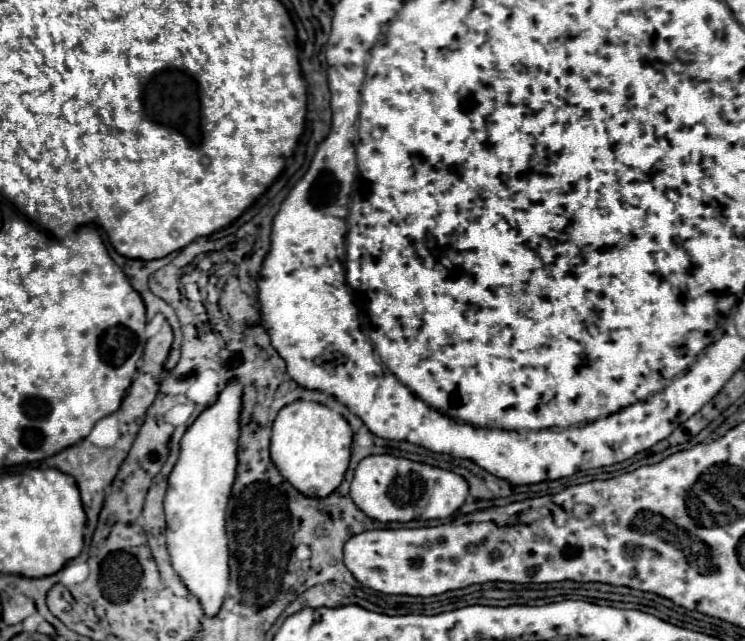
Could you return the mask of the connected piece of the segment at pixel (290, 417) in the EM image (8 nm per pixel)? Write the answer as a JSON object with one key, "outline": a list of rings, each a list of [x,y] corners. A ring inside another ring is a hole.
{"outline":[[[292,402],[284,406],[274,420],[270,458],[274,466],[278,466],[278,472],[300,494],[306,494],[308,498],[326,498],[344,478],[350,462],[350,444],[352,428],[340,414],[314,402]]]}

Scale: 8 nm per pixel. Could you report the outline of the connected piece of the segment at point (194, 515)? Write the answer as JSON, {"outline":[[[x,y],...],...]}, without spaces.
{"outline":[[[232,380],[218,396],[216,404],[206,408],[196,422],[186,430],[180,442],[180,458],[168,478],[168,492],[164,498],[166,512],[166,546],[172,568],[184,586],[198,598],[208,618],[218,616],[228,590],[228,540],[224,512],[230,490],[236,478],[236,448],[238,448],[238,416],[242,386]]]}

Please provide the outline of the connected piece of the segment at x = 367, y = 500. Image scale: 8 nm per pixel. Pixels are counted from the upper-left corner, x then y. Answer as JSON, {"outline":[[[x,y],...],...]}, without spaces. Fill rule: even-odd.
{"outline":[[[390,454],[364,458],[350,484],[354,504],[378,522],[410,522],[452,516],[468,496],[468,484],[462,476],[428,464],[396,458]]]}

